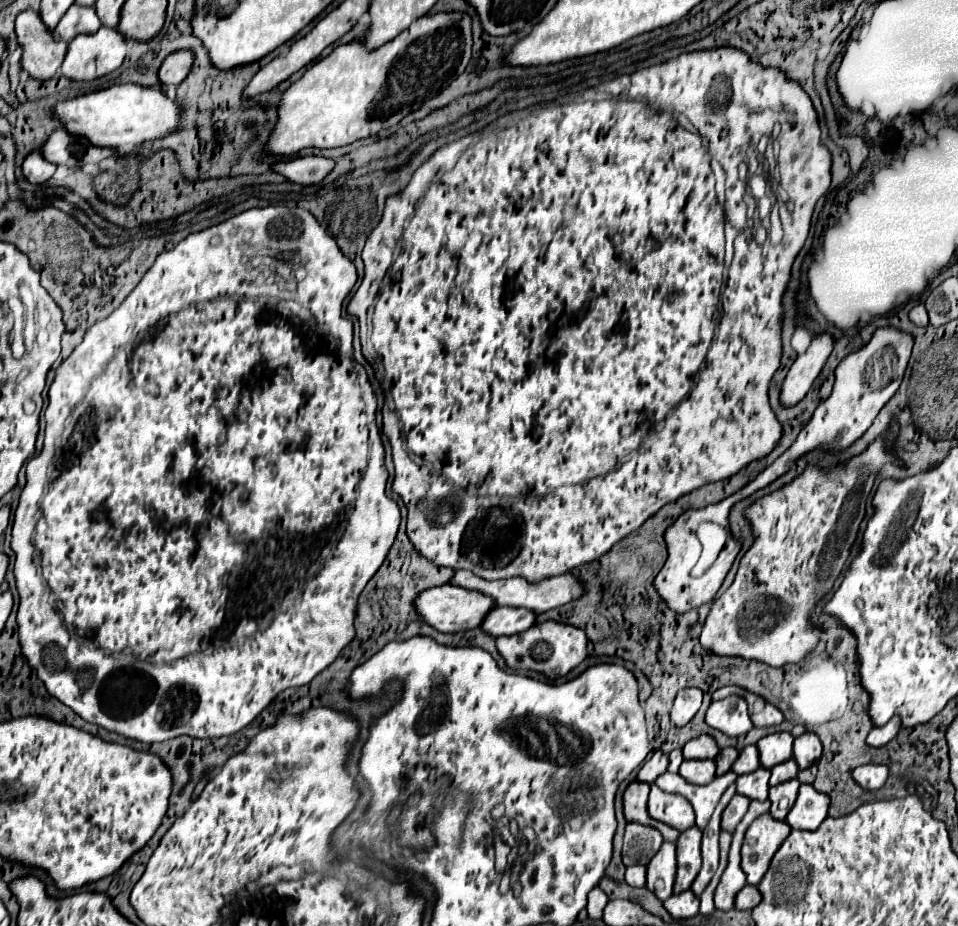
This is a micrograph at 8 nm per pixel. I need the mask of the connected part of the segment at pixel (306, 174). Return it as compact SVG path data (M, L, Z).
M308 155L308 157L298 157L294 161L276 163L274 171L282 173L284 177L300 185L318 185L322 179L326 179L332 173L334 165L336 165L334 159Z

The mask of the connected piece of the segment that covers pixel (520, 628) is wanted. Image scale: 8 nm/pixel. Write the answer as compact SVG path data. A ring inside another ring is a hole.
M498 607L488 613L488 617L482 623L482 629L494 637L500 637L500 635L524 633L534 623L536 623L536 613L532 613L530 609Z

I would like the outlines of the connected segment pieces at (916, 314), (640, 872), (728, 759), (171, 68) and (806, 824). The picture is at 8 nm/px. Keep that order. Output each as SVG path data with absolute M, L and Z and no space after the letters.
M922 303L916 305L916 307L910 311L910 321L912 321L914 325L918 325L918 327L926 327L926 325L928 325L928 315L926 315L926 309L924 309Z
M636 865L626 869L626 883L632 887L644 887L646 885L646 867Z
M726 747L726 749L722 749L718 755L716 755L716 775L724 775L726 771L730 771L730 767L732 767L732 763L736 761L736 757L738 757L738 751L734 749L734 747Z
M176 51L164 59L158 71L160 85L180 85L182 79L190 73L192 67L192 53Z
M802 785L798 799L792 807L792 811L786 817L786 823L792 829L818 829L820 823L826 819L830 805L830 797L818 793L812 785Z

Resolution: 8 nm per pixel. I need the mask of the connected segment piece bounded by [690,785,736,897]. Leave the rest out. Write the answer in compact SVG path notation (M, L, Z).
M730 785L730 787L724 791L724 795L722 795L722 799L720 799L720 803L718 803L718 807L716 807L716 811L712 813L710 823L708 823L706 829L702 831L702 869L700 869L698 877L694 879L694 883L692 883L692 887L690 887L690 889L696 893L696 897L706 889L706 885L710 883L710 879L712 879L716 867L718 867L720 815L722 815L722 811L724 811L724 807L730 803L730 799L734 797L734 793L736 793L736 785Z

